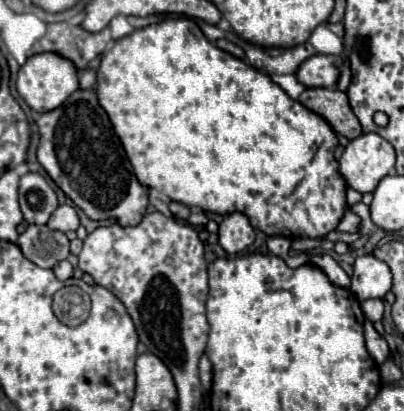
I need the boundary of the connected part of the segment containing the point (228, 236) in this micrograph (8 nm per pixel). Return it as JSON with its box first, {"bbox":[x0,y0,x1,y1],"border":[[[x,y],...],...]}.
{"bbox":[218,212,256,254],"border":[[[240,212],[224,216],[220,230],[218,230],[218,242],[228,254],[238,254],[244,248],[248,248],[254,242],[256,234],[250,226],[248,218]]]}

